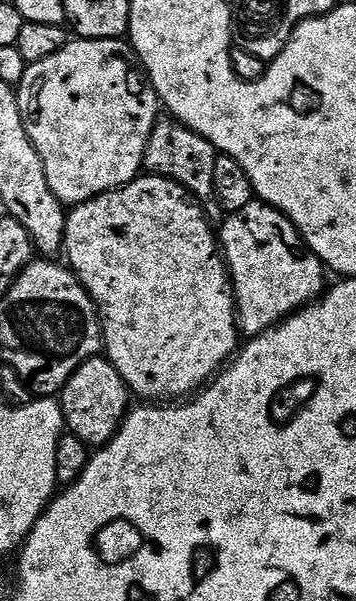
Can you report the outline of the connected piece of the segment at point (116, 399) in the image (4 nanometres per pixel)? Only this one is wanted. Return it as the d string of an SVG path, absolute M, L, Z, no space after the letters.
M101 355L87 359L79 366L59 397L70 434L76 435L91 449L98 449L114 439L130 408L129 401L131 395L124 379L116 367Z

